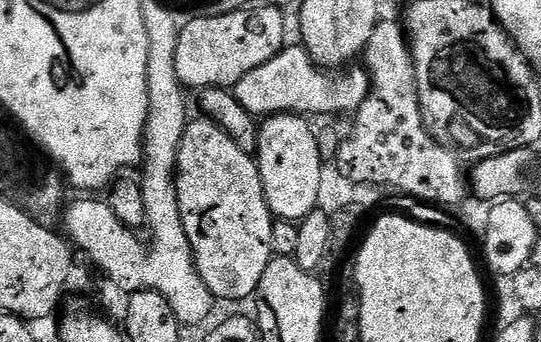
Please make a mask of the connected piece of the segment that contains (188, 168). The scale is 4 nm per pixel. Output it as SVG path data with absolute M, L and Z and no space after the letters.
M200 119L201 121L190 120L185 126L179 149L177 151L177 172L175 180L177 183L177 199L179 201L179 215L181 216L181 226L187 235L187 239L191 243L191 251L193 252L193 262L197 264L199 275L203 279L203 283L207 283L207 287L214 295L214 298L223 300L239 300L248 302L254 296L259 287L259 279L263 279L263 271L267 271L270 261L274 255L271 251L271 227L275 220L272 213L269 212L269 204L265 198L263 191L263 183L259 175L259 167L256 160L250 154L244 153L243 150L235 143L235 139L231 139L231 135L227 135L218 125L208 119Z

